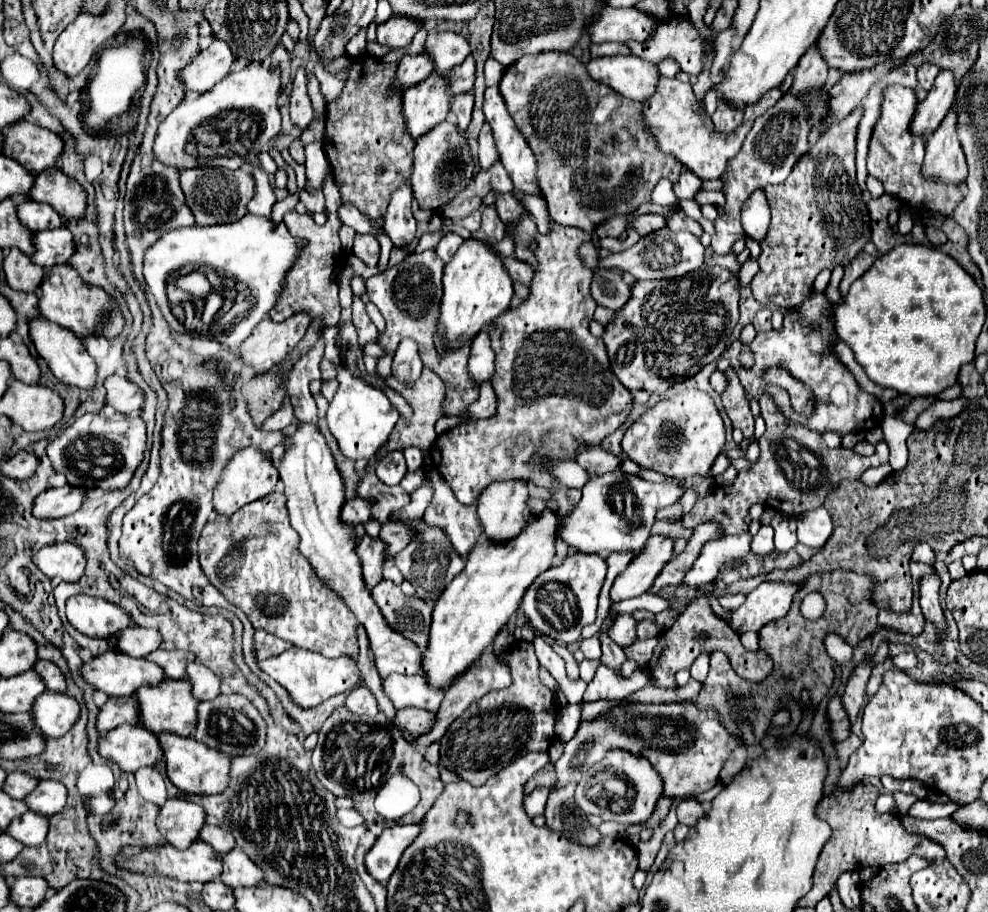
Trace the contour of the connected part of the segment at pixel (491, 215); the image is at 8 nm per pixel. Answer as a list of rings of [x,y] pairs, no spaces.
[[[491,204],[491,206],[483,206],[481,208],[483,212],[483,222],[481,222],[481,230],[487,238],[493,238],[493,240],[501,240],[503,234],[505,234],[505,224],[501,222],[501,218],[497,216],[497,206]]]

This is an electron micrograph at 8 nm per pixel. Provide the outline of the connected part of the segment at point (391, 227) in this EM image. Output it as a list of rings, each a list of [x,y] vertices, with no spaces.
[[[409,180],[403,182],[403,186],[395,190],[395,194],[391,194],[389,208],[383,216],[383,228],[393,240],[393,246],[409,244],[415,238],[415,218],[411,212],[411,200],[413,194]]]

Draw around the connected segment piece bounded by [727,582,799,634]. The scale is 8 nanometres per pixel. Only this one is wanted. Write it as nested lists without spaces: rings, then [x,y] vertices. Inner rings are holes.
[[[761,582],[749,596],[747,600],[743,602],[741,608],[733,610],[727,618],[729,626],[735,630],[735,632],[747,632],[747,630],[753,630],[753,632],[759,632],[767,622],[771,620],[777,620],[777,618],[783,618],[791,606],[791,600],[793,600],[793,594],[799,590],[799,586],[787,586],[787,582]]]

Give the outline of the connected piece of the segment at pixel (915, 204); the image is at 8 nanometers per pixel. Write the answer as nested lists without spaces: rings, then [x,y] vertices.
[[[889,86],[885,92],[885,100],[881,106],[881,118],[877,120],[869,144],[867,170],[873,178],[881,180],[887,194],[895,196],[903,204],[919,212],[941,212],[951,216],[955,206],[963,200],[963,190],[955,184],[931,182],[933,178],[925,178],[921,172],[923,156],[925,156],[925,138],[919,134],[911,134],[911,114],[915,114],[917,96],[911,88],[905,86]]]

